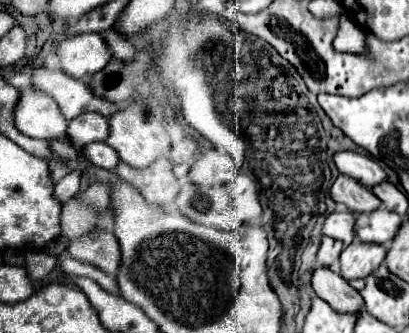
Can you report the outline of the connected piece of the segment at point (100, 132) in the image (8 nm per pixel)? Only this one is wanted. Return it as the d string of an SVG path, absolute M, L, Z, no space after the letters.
M88 112L88 114L80 114L78 118L70 120L68 130L66 130L70 144L78 150L78 156L84 157L82 148L90 142L98 142L98 140L106 140L110 130L108 130L108 120L96 112Z

